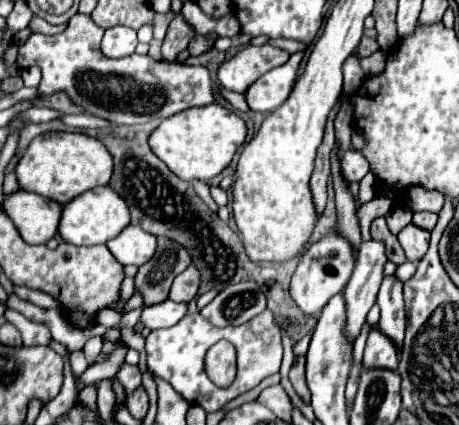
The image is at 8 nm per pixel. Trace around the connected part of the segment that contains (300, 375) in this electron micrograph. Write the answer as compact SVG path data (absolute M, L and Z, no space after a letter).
M298 357L290 369L290 383L296 391L296 395L304 401L304 403L310 403L310 391L306 387L306 379L304 379L304 357Z

